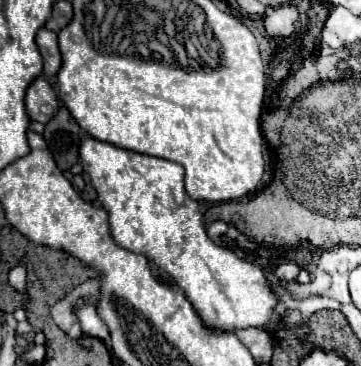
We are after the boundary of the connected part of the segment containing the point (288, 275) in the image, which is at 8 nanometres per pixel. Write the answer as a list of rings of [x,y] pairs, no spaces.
[[[293,262],[283,263],[279,265],[279,268],[275,270],[275,276],[279,278],[279,280],[283,280],[283,282],[293,282],[295,278],[297,278],[297,274],[299,274],[299,266],[297,264],[293,264]]]

